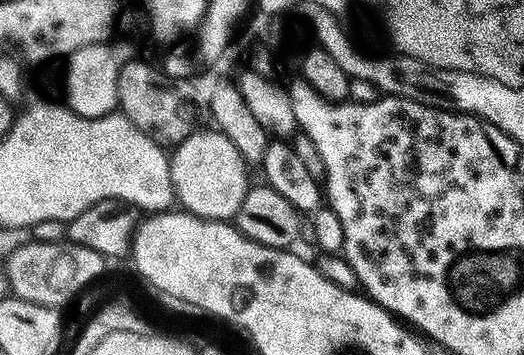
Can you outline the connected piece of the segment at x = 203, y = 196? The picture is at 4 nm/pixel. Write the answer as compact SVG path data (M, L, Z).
M219 129L196 131L186 137L186 141L175 144L170 162L176 199L183 210L200 219L235 220L239 206L250 188L250 167L230 137L226 137Z

